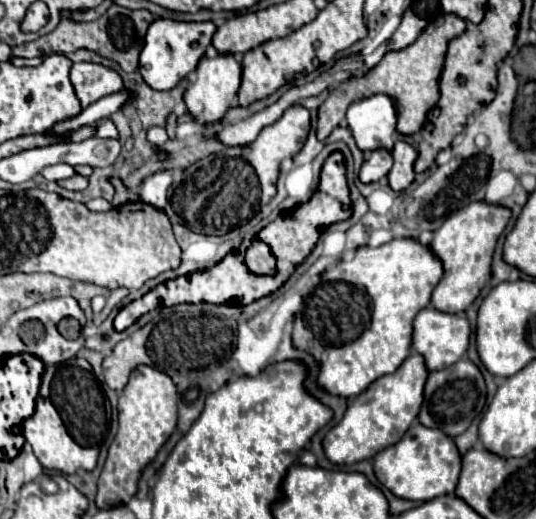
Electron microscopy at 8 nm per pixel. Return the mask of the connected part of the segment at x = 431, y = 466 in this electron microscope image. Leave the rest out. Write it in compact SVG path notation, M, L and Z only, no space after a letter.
M415 423L399 443L375 455L373 469L381 485L385 485L393 495L411 501L429 501L455 491L461 469L461 453L453 437L447 437L441 429L427 429L425 425Z

